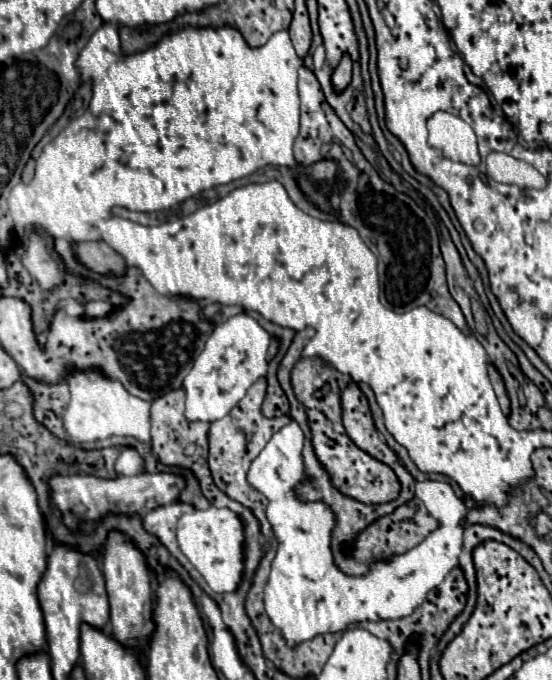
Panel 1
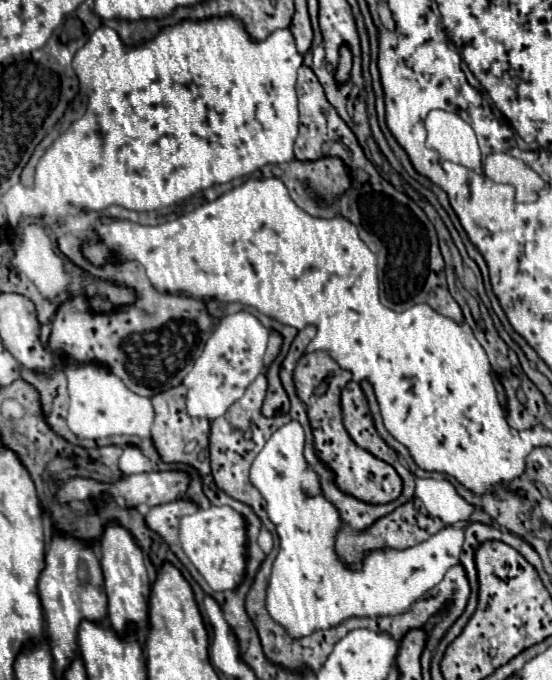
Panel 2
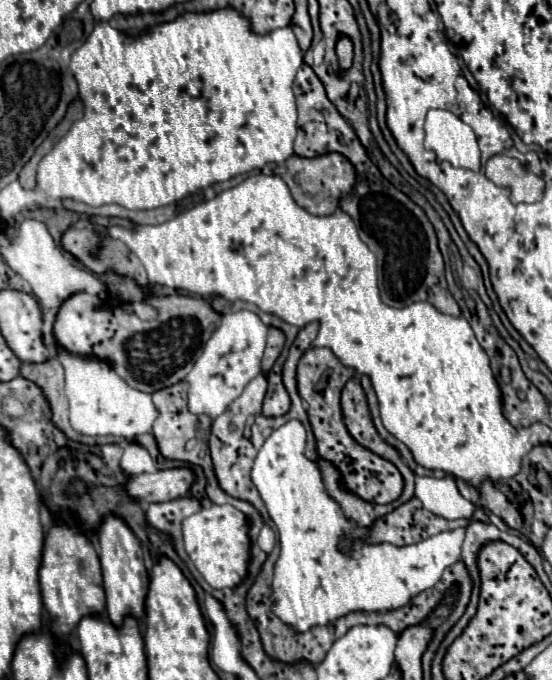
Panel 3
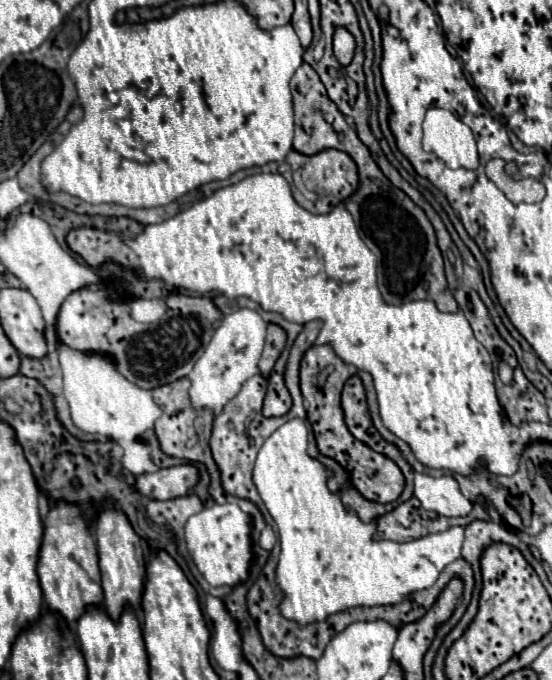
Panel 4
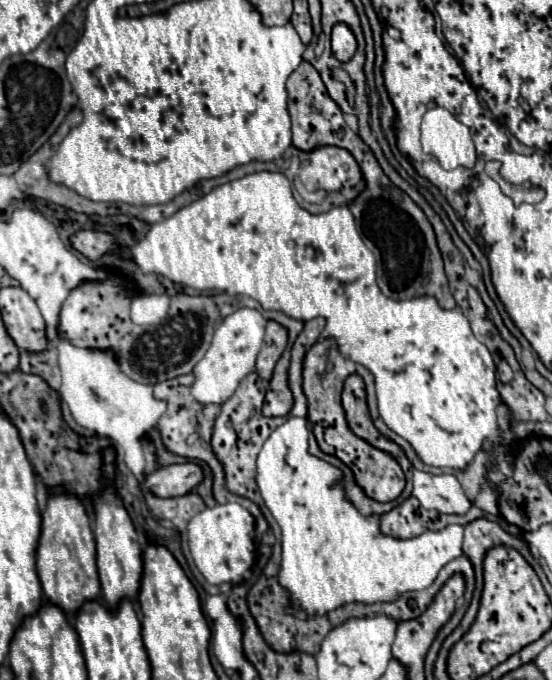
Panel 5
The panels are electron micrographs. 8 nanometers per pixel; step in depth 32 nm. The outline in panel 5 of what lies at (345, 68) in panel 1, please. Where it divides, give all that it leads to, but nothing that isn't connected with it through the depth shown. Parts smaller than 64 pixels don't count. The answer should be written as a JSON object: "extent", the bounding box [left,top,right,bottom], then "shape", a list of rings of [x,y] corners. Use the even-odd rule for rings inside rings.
{"extent":[332,24,356,62],"shape":[[[336,24],[332,30],[332,52],[340,62],[348,62],[356,52],[356,40],[346,24]]]}

